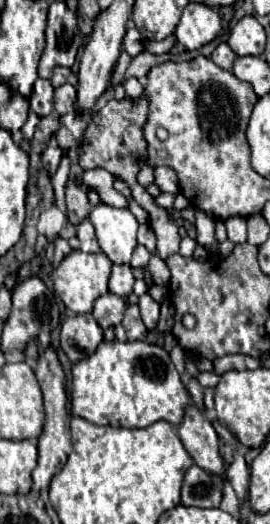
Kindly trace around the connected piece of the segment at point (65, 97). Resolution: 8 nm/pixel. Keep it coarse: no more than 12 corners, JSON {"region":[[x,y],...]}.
{"region":[[71,84],[55,88],[55,112],[75,110],[77,90]]}

